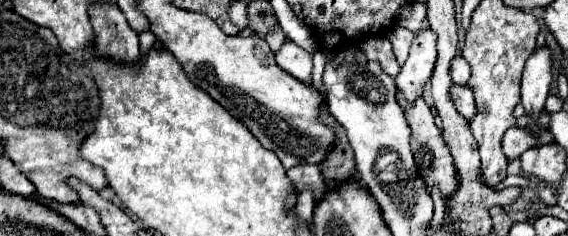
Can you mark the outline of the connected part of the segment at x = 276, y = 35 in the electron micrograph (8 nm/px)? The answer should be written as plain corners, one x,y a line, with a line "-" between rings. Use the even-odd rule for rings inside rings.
275,27
273,31
269,31
269,35
265,35
265,41
267,41
267,45
271,47
271,51
277,53
277,51
281,49
283,41
285,41
285,33
283,33
279,27

